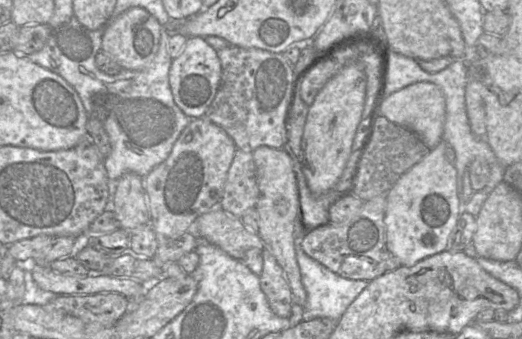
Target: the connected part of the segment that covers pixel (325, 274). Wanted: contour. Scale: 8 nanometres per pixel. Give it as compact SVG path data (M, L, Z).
M298 217L294 227L294 244L296 260L300 269L302 284L307 293L307 300L303 307L303 320L311 321L318 318L339 320L349 305L367 287L369 281L343 278L308 257L301 248L301 242L305 233L306 230L301 222L300 217Z

